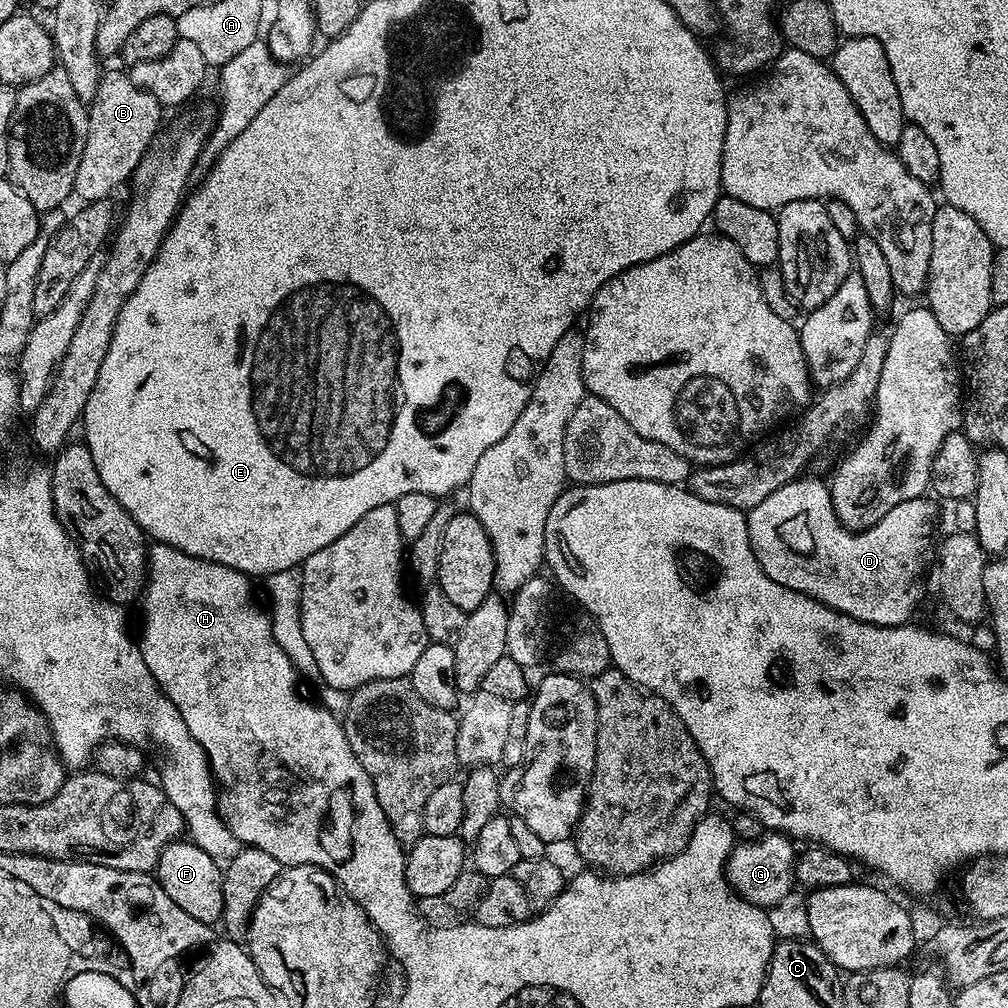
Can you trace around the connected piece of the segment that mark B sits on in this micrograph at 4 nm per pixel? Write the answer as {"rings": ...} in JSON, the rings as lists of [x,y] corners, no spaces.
{"rings":[[[121,70],[105,71],[101,75],[98,90],[87,109],[86,150],[82,150],[82,162],[78,162],[78,174],[74,174],[72,190],[84,202],[108,200],[119,184],[133,179],[136,168],[153,147],[152,139],[160,128],[162,106],[152,94],[134,86],[127,71]]]}

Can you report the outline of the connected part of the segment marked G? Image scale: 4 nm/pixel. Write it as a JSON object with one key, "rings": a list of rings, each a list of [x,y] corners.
{"rings":[[[765,831],[756,840],[745,840],[733,847],[726,869],[728,884],[746,902],[765,910],[772,908],[794,890],[797,855],[797,845],[783,832]]]}

